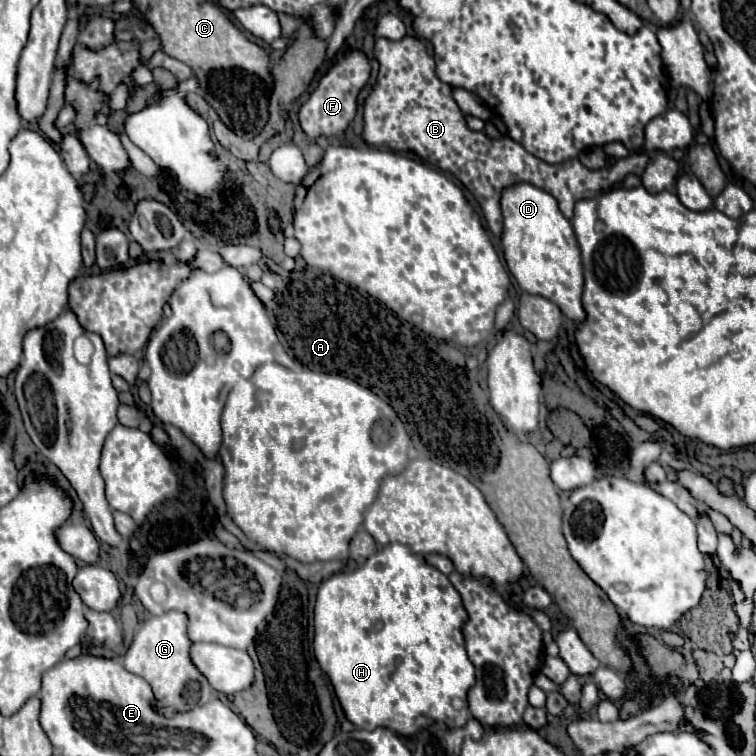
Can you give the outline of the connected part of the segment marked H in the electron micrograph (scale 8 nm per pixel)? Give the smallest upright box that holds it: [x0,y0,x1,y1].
[314,543,474,737]

